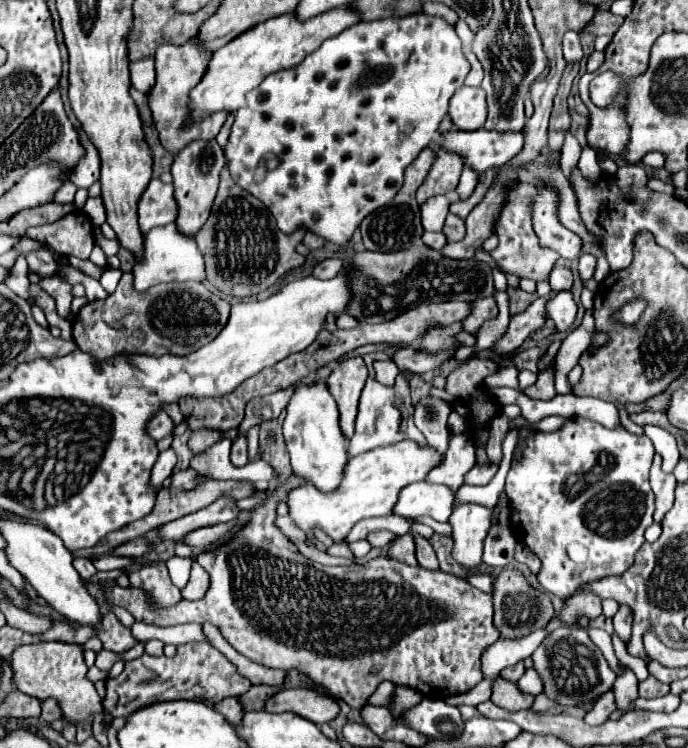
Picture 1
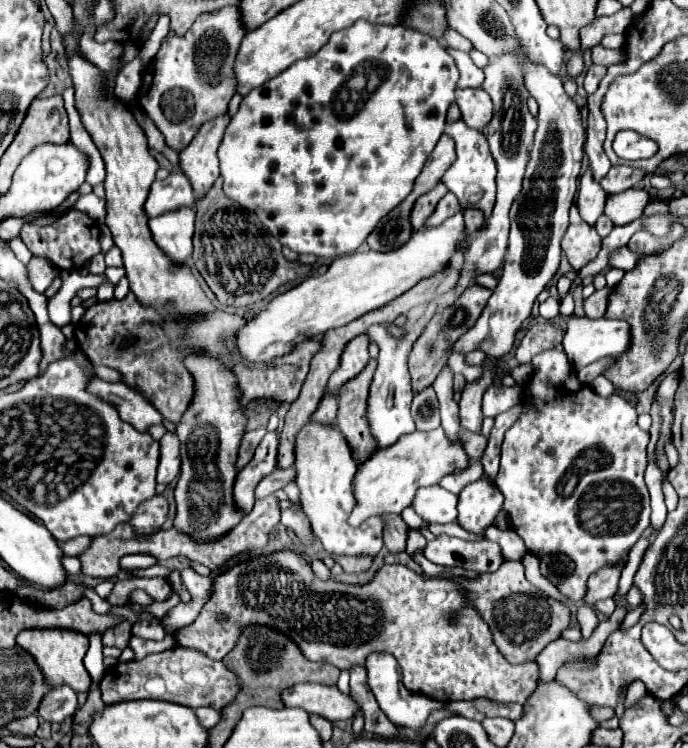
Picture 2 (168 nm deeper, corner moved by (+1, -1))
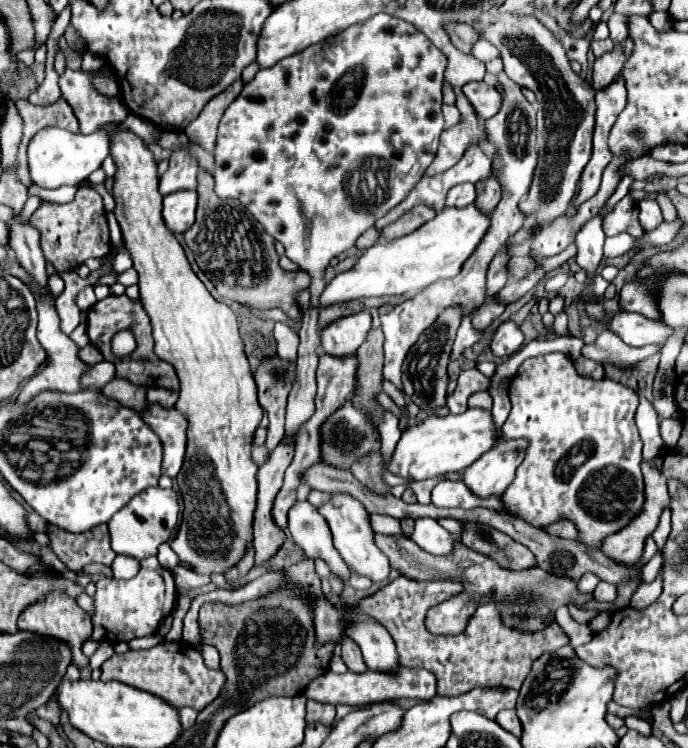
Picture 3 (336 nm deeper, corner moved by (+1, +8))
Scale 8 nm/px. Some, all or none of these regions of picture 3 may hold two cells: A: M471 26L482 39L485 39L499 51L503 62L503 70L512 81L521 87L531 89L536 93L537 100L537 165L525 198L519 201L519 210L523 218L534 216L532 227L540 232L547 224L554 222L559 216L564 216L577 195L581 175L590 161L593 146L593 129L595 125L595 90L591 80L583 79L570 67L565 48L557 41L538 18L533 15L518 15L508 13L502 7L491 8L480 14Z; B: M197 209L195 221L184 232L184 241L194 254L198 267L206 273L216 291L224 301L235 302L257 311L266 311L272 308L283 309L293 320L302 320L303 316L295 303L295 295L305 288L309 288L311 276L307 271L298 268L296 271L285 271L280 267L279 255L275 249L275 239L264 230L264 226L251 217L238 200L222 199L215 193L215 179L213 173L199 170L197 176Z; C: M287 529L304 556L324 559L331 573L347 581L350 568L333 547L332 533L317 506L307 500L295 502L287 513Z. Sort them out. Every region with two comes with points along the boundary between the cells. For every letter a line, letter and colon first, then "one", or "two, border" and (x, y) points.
A: one
B: one
C: one

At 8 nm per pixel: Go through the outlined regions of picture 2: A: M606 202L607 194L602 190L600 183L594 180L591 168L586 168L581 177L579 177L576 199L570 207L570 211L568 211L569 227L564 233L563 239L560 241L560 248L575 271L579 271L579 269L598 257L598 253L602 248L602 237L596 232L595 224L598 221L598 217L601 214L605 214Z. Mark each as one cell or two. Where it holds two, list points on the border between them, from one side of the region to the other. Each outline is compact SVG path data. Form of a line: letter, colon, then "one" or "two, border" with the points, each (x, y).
A: two, border (575, 202), (581, 218), (594, 227)

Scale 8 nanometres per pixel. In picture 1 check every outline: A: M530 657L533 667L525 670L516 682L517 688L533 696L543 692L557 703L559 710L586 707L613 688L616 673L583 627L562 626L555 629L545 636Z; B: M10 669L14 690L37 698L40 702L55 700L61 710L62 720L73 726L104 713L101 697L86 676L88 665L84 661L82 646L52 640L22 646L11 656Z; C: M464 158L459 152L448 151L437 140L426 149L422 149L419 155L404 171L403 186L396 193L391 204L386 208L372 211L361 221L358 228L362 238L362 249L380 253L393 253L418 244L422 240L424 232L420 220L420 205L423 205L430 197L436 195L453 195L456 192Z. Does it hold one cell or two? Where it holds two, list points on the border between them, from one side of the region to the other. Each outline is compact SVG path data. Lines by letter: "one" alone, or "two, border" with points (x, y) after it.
A: two, border (531, 668), (539, 677), (542, 691)
B: one
C: two, border (429, 147), (434, 158), (424, 179), (417, 188), (415, 200), (419, 206)

